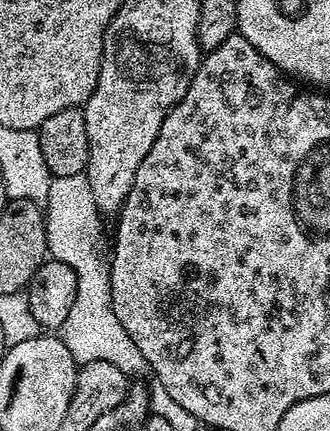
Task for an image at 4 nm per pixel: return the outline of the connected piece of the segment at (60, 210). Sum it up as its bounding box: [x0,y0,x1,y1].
[44,174,145,377]

